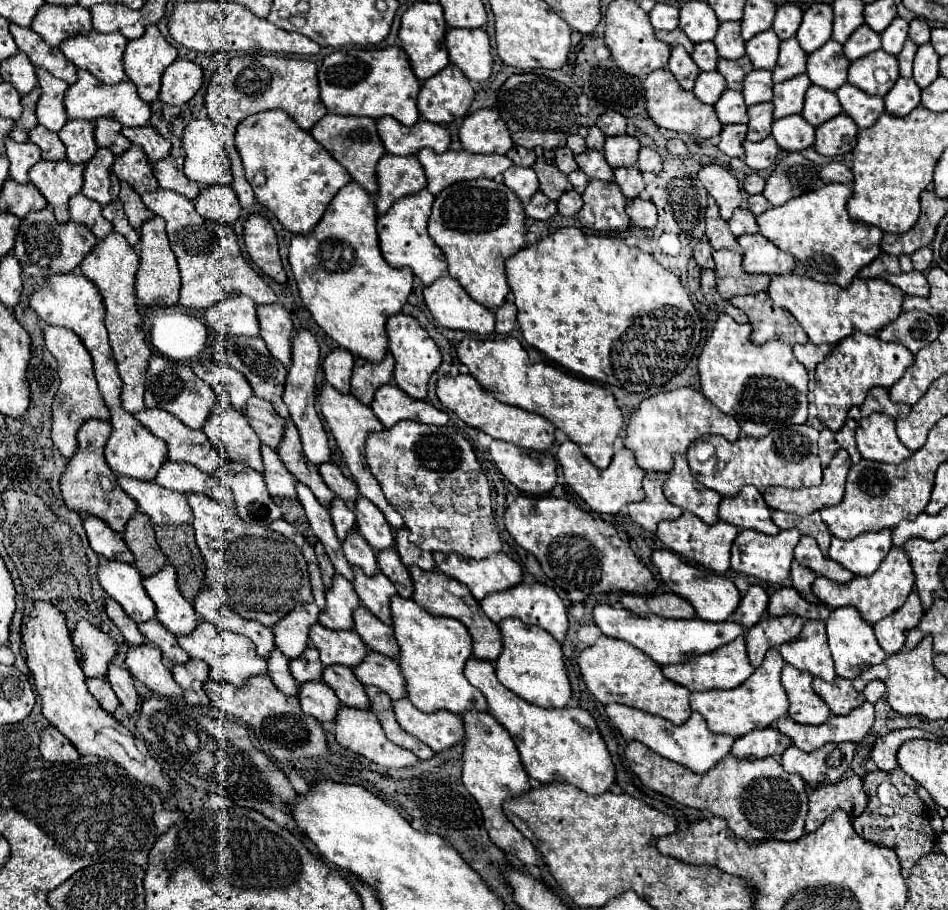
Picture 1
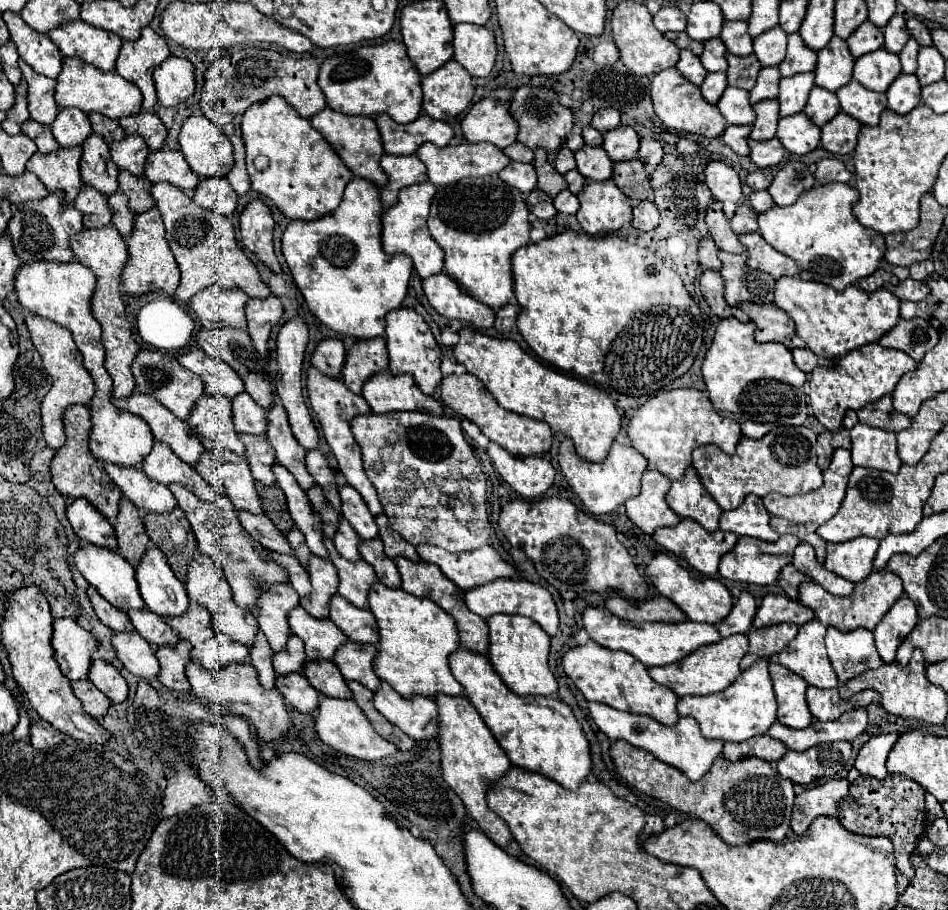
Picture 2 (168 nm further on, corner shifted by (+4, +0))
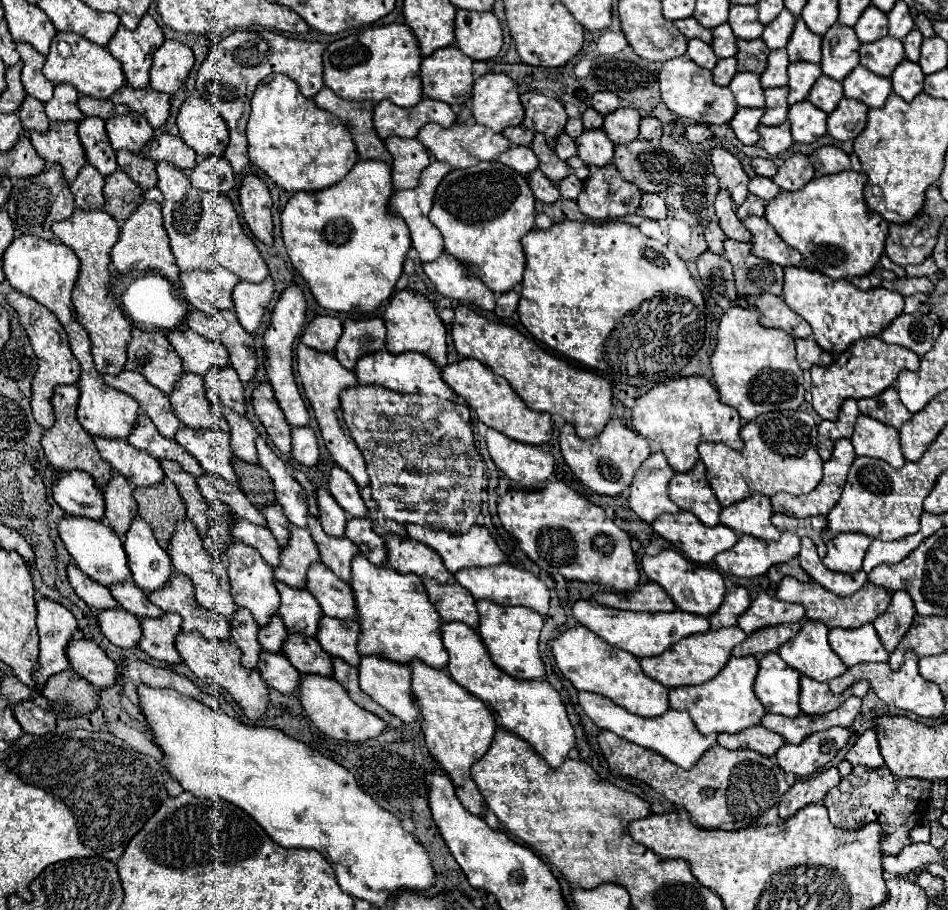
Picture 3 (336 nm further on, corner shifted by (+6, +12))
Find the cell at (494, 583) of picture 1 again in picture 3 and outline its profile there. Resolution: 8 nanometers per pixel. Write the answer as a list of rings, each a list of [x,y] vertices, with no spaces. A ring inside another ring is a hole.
[[[407,525],[407,533],[411,539],[435,549],[439,553],[439,557],[443,559],[443,565],[451,573],[457,573],[457,571],[467,569],[467,567],[499,565],[505,561],[505,553],[499,549],[495,539],[491,537],[491,533],[483,525],[471,527],[469,533],[465,533],[465,535],[453,535],[453,533],[445,533],[445,531],[437,531],[437,529],[421,529],[419,525]]]

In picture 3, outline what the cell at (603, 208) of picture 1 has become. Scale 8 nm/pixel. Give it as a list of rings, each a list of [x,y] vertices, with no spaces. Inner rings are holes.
[[[615,165],[589,167],[591,175],[583,183],[577,197],[577,205],[583,215],[593,221],[617,219],[637,211],[641,191],[627,183],[615,169]]]

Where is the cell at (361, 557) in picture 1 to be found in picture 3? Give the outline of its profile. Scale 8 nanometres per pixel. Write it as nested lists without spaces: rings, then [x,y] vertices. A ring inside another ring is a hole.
[[[317,489],[317,503],[319,503],[319,521],[323,529],[331,537],[343,537],[347,525],[347,513],[343,513],[339,503],[325,489]]]

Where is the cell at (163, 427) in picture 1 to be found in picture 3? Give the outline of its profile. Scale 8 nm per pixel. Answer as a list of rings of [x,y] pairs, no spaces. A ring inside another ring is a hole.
[[[123,371],[115,377],[105,375],[103,379],[109,387],[115,387],[115,389],[131,395],[141,405],[141,409],[145,409],[145,413],[151,417],[151,421],[155,423],[155,427],[159,429],[159,433],[163,437],[175,439],[175,433],[185,427],[179,421],[179,417],[175,417],[167,395],[163,391],[155,389],[143,375],[139,375],[135,371]]]

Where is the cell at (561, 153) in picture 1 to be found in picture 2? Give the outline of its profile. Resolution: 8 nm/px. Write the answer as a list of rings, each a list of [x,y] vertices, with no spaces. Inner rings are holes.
[[[565,145],[559,149],[557,153],[557,161],[555,161],[555,169],[565,175],[567,171],[575,169],[575,157],[573,157],[573,151],[569,151]]]

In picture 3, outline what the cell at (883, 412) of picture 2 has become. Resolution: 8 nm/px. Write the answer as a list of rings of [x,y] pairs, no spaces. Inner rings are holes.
[[[893,387],[885,389],[881,395],[871,399],[859,399],[857,401],[859,411],[867,417],[873,417],[885,425],[891,425],[899,429],[903,423],[911,419],[911,413],[905,409],[905,405],[899,401],[897,391]]]

